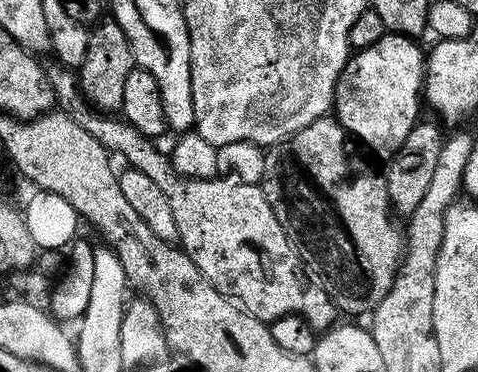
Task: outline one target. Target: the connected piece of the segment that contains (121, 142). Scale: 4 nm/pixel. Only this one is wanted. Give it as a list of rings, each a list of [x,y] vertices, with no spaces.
[[[54,65],[54,68],[52,66],[49,68],[48,74],[54,90],[57,110],[72,117],[72,121],[76,121],[80,129],[92,133],[92,137],[96,137],[96,141],[100,141],[100,145],[104,145],[106,151],[111,153],[119,151],[130,162],[127,164],[133,170],[145,173],[148,177],[152,177],[152,181],[156,181],[156,185],[164,192],[164,197],[168,197],[168,205],[176,221],[177,242],[186,252],[187,257],[194,262],[196,269],[200,269],[202,276],[221,295],[233,299],[243,311],[267,325],[285,315],[302,315],[304,321],[308,321],[308,325],[314,327],[315,332],[321,333],[335,326],[340,315],[338,308],[328,297],[328,293],[324,293],[324,289],[318,286],[317,282],[312,281],[298,255],[298,250],[287,237],[285,229],[280,225],[272,205],[267,201],[266,194],[262,192],[259,184],[237,179],[229,173],[219,174],[212,179],[189,179],[176,173],[176,169],[170,164],[169,154],[165,150],[161,151],[154,144],[157,142],[151,136],[142,135],[131,123],[121,117],[97,111],[84,97],[78,84],[77,74],[71,68]]]

